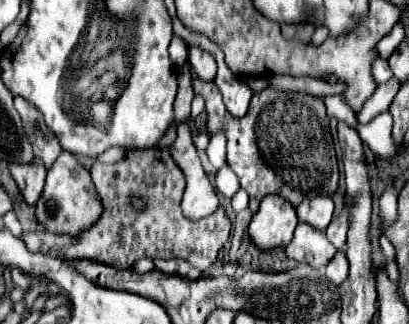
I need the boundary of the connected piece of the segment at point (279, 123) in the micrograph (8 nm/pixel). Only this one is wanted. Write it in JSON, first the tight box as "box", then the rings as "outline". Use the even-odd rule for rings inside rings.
{"box":[190,66,338,212],"outline":[[[190,66],[194,94],[204,98],[206,104],[206,129],[211,134],[221,131],[228,140],[228,164],[238,176],[240,186],[250,196],[250,210],[256,212],[260,200],[266,194],[280,192],[286,198],[294,198],[292,206],[298,206],[304,198],[334,196],[338,188],[338,160],[326,106],[320,98],[300,92],[262,90],[252,96],[250,108],[244,118],[234,118],[222,100],[214,82],[200,82]],[[276,166],[296,168],[296,172],[276,172]]]}

